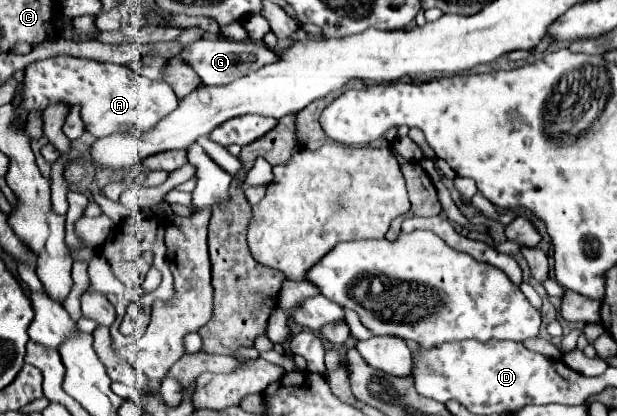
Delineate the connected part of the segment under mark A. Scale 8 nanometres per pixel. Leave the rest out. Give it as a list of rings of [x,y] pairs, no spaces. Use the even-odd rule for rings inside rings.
[[[58,55],[52,59],[30,63],[24,71],[24,103],[26,111],[44,111],[50,103],[82,105],[82,121],[96,137],[114,133],[148,133],[168,113],[178,107],[178,99],[164,81],[150,81],[134,73],[126,65],[100,63],[92,59]]]

